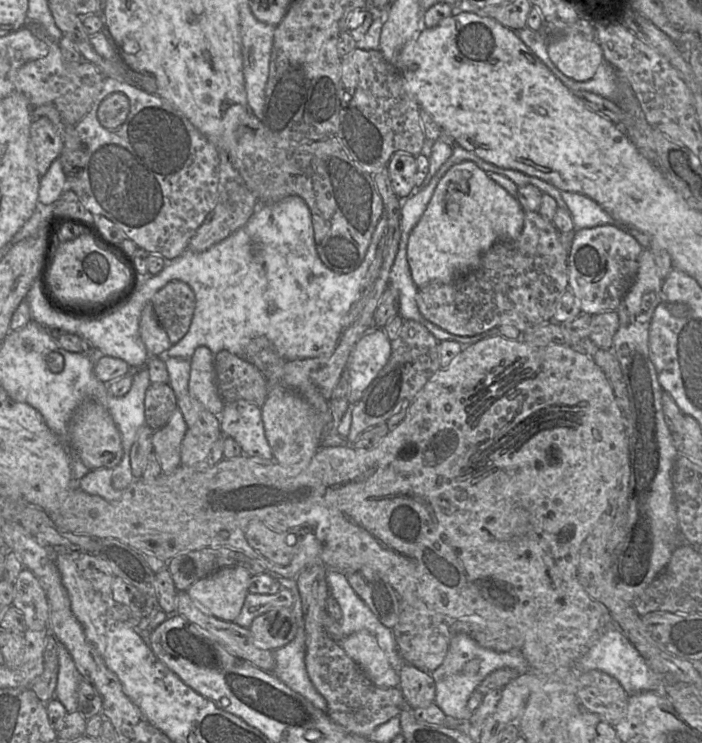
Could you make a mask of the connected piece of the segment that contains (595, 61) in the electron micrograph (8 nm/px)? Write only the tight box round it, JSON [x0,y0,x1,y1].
[548,34,604,82]

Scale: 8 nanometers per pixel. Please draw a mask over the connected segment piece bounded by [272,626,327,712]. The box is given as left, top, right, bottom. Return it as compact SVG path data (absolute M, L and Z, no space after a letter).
M300 626L295 638L273 651L275 667L272 673L290 689L309 700L316 708L327 712L327 702L312 684L305 666L305 632Z

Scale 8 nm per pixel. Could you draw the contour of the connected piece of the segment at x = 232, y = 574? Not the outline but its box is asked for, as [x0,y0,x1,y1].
[186,567,250,622]

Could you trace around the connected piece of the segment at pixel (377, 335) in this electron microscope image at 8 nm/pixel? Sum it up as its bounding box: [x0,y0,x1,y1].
[346,328,391,406]

